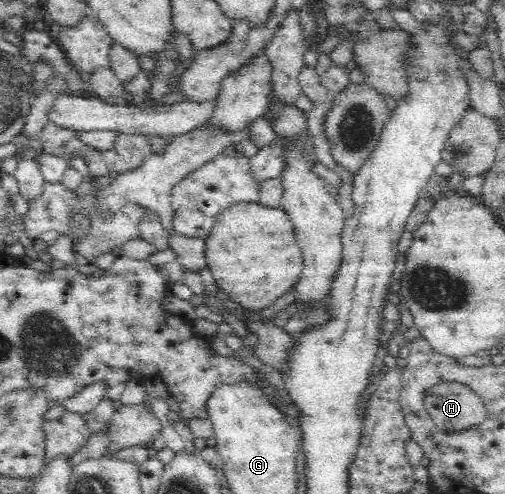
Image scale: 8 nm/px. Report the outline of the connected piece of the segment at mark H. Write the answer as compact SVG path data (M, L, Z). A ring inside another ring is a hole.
M460 382L431 387L424 405L435 426L447 435L481 425L487 418L487 407L481 397Z

